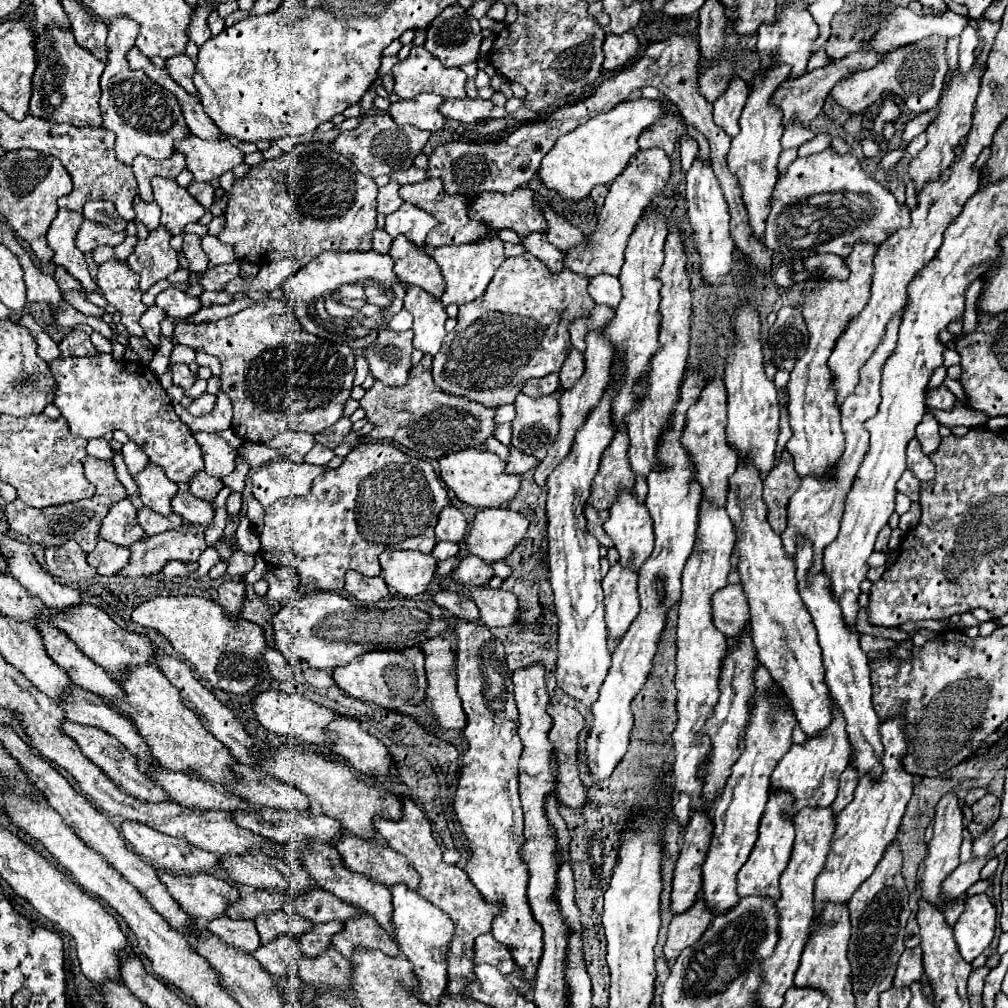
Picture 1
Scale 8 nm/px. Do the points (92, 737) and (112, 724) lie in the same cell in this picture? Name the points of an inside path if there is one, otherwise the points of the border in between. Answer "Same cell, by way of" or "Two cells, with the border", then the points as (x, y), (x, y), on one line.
Two cells, with the border (66, 721), (100, 728), (107, 732), (107, 734), (111, 734), (141, 764)

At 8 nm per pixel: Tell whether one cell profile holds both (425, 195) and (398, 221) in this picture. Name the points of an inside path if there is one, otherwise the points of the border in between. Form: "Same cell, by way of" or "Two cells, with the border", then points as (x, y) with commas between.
Two cells, with the border (404, 203), (413, 204), (413, 206), (425, 210), (434, 219), (438, 220), (438, 224), (427, 234), (427, 248)

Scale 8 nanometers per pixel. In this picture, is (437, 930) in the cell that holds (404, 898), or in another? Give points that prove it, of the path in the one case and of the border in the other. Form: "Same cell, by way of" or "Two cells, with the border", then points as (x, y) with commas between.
Same cell, by way of (421, 913)

